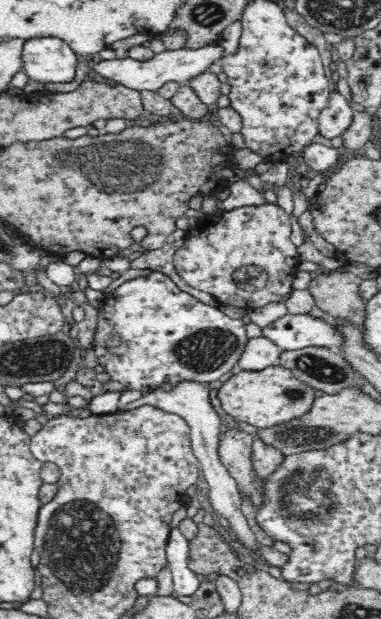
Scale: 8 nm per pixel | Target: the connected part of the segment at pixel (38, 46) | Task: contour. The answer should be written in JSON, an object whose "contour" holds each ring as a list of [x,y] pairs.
{"contour":[[[56,37],[28,39],[22,50],[22,71],[38,82],[72,82],[77,54]]]}

